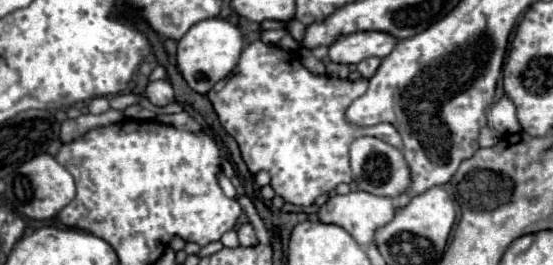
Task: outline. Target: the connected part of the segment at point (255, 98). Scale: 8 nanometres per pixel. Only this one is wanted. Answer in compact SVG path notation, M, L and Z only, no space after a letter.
M253 41L251 45L247 45L243 51L241 51L241 57L239 57L239 63L237 63L237 69L227 75L225 79L221 79L209 93L209 101L223 125L223 129L237 141L239 145L239 151L241 151L241 157L247 165L247 169L255 175L257 171L267 171L271 175L271 187L275 189L277 195L281 195L287 203L293 203L293 205L311 205L317 197L329 193L331 189L335 189L339 183L351 183L351 169L349 169L349 145L361 137L361 135L381 135L381 139L397 149L403 149L403 143L401 143L401 137L397 133L397 129L391 125L391 123L379 123L375 127L353 127L349 123L345 123L345 109L351 105L351 101L355 101L359 95L363 95L367 91L367 79L357 79L357 81L349 81L349 79L335 79L335 77L329 77L329 75L313 75L311 71L307 71L301 61L297 57L293 57L291 53L275 47L275 45L265 45L263 41Z

